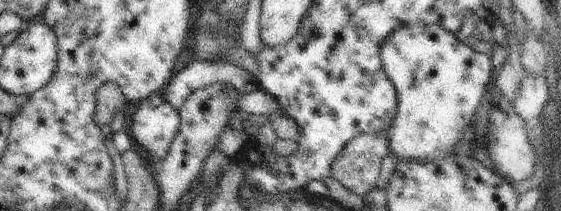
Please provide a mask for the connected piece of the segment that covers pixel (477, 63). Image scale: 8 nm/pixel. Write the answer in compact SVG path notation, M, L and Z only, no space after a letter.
M437 24L401 27L391 33L391 37L386 37L380 49L380 58L385 75L393 82L398 97L398 112L389 136L390 151L397 155L398 162L433 162L455 154L454 145L462 140L466 129L473 125L473 116L479 109L479 102L485 98L485 87L493 69L491 57L491 54L471 49L471 46L459 41L453 32Z

